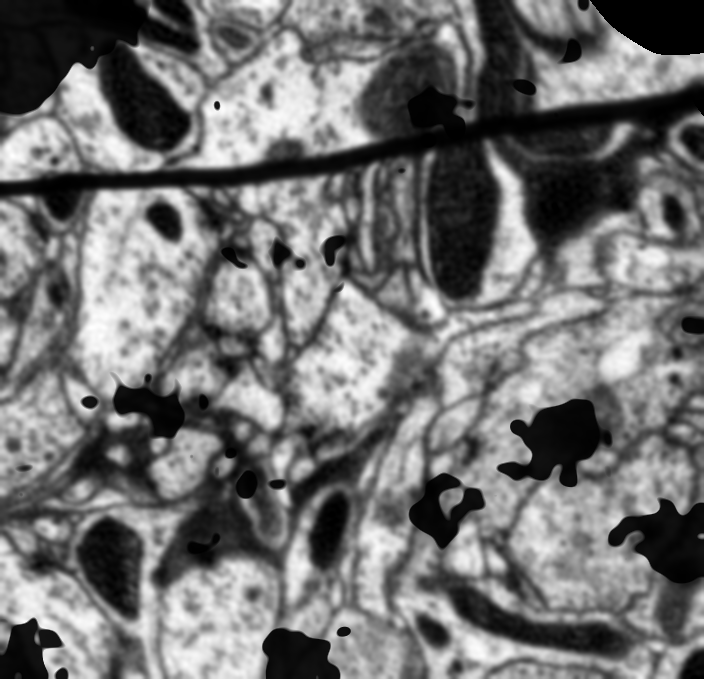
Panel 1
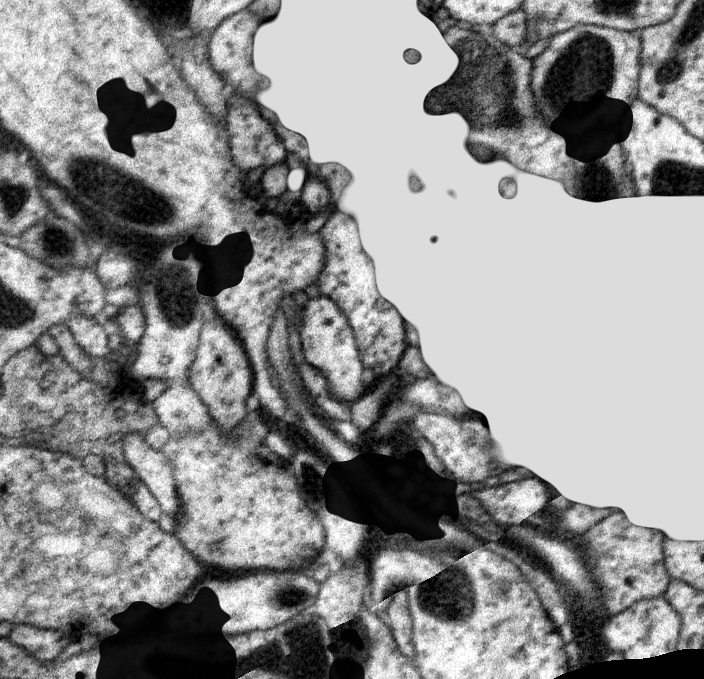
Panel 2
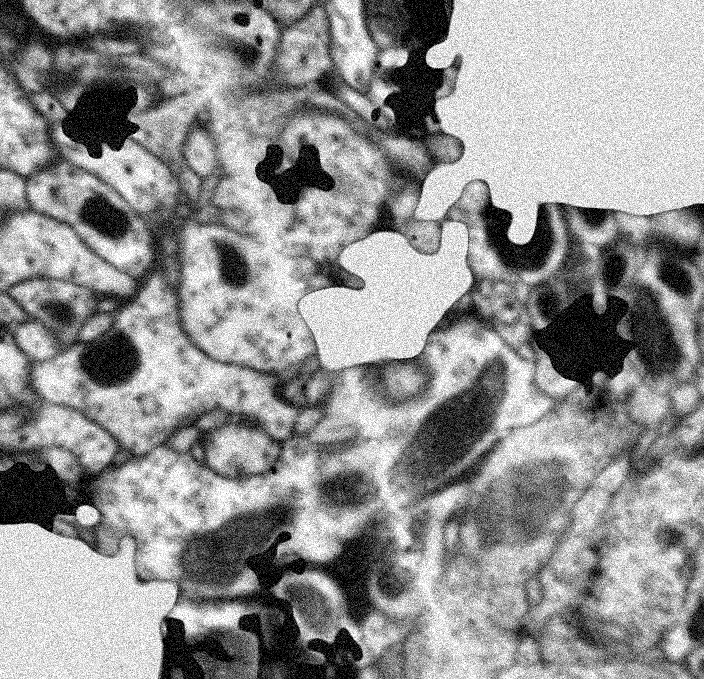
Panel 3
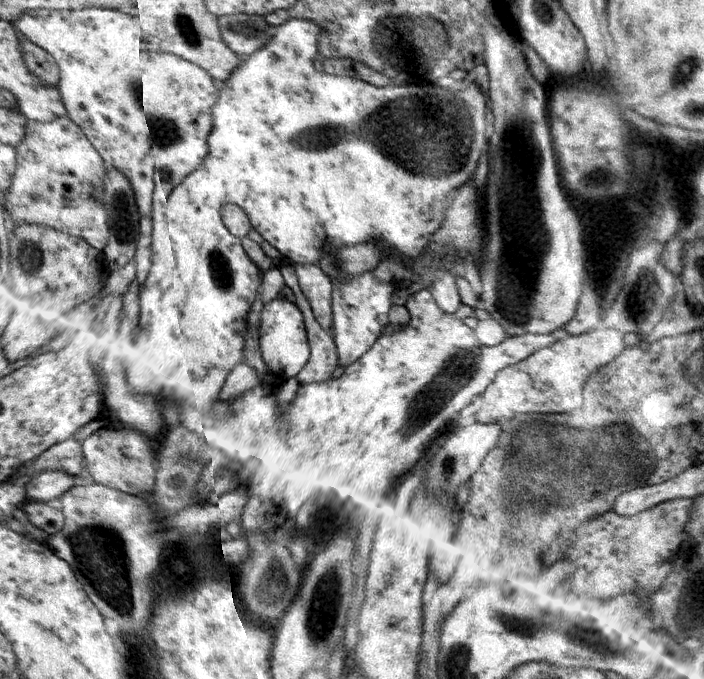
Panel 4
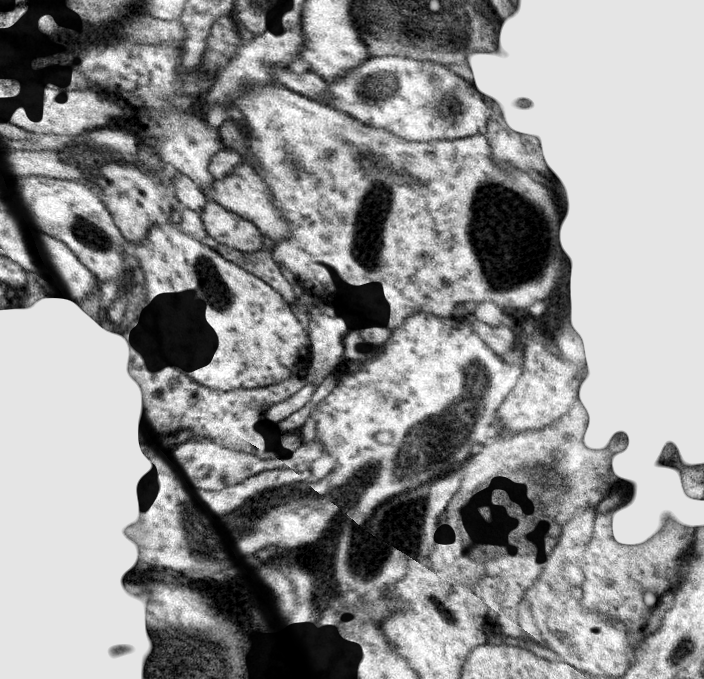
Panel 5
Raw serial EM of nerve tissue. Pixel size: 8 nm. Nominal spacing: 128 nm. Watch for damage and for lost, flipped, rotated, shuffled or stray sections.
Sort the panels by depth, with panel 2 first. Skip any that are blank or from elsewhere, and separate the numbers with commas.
2, 1, 4, 5, 3

